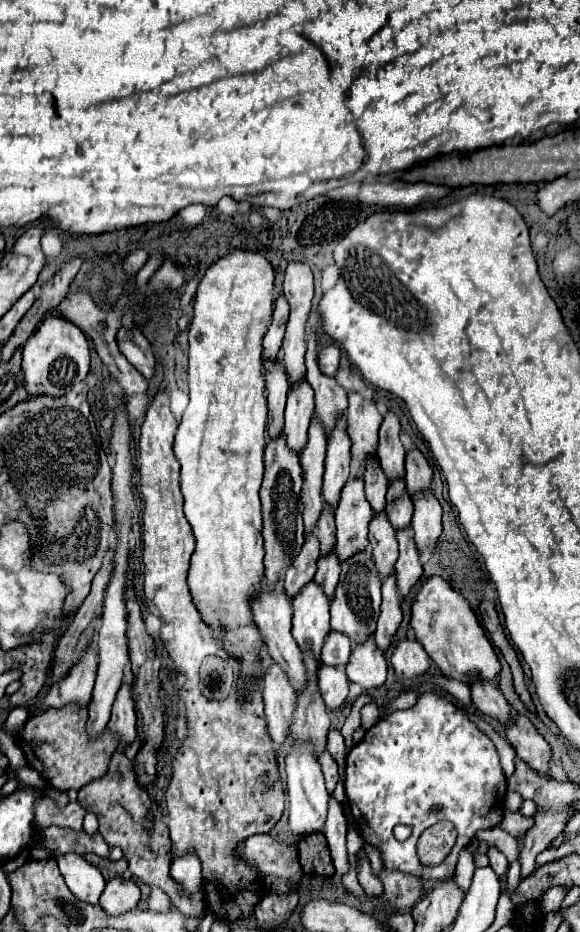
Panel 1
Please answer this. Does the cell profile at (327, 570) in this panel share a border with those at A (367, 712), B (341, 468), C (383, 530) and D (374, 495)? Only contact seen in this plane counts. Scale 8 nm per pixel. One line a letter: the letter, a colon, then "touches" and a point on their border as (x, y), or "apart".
A: apart
B: apart
C: apart
D: apart

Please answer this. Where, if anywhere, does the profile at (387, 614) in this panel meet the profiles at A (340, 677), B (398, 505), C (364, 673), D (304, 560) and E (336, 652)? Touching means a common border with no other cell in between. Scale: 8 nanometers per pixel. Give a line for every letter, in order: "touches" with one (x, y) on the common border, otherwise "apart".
A: apart
B: apart
C: touches (377, 644)
D: apart
E: apart

